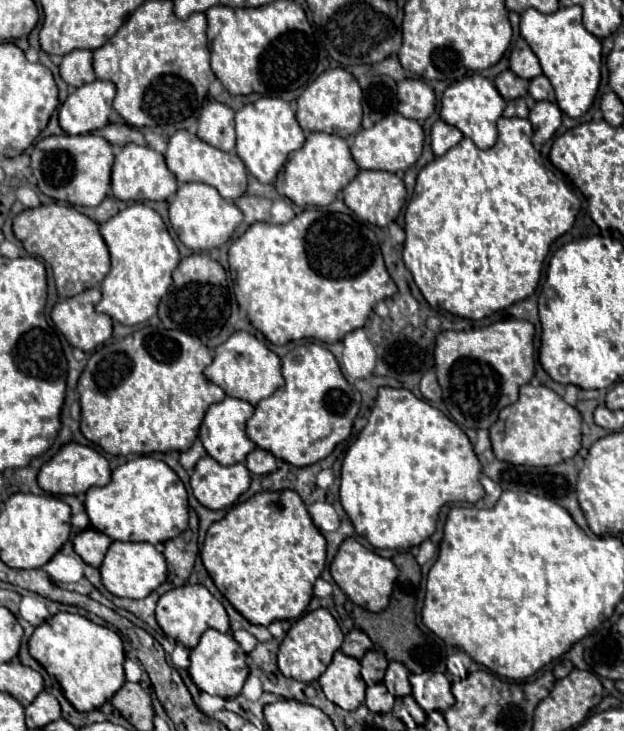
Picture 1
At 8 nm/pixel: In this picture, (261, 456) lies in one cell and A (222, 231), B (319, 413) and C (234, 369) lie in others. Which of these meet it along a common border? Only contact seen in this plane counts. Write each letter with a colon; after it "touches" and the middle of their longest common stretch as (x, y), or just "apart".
A: apart
B: touches (268, 452)
C: apart

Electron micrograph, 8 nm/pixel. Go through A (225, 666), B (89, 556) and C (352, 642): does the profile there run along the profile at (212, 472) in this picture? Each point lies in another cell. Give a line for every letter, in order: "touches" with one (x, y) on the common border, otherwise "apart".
A: apart
B: apart
C: apart

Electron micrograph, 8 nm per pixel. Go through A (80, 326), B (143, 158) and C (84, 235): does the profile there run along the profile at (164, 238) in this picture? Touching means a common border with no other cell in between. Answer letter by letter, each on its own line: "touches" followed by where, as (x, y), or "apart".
A: touches (102, 312)
B: touches (135, 201)
C: touches (108, 253)

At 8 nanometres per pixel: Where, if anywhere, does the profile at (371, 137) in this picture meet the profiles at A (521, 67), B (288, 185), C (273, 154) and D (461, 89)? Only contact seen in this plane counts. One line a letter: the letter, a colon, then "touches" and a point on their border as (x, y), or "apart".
A: apart
B: touches (353, 158)
C: apart
D: apart

